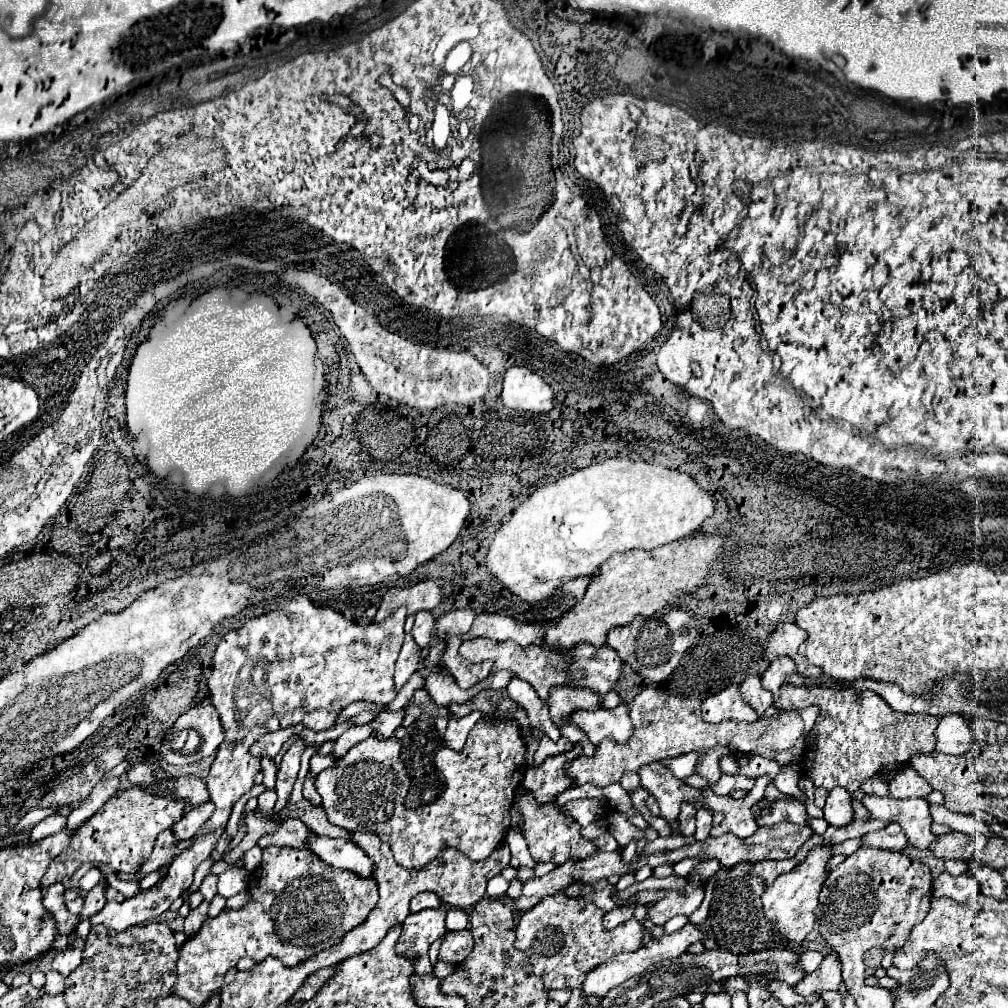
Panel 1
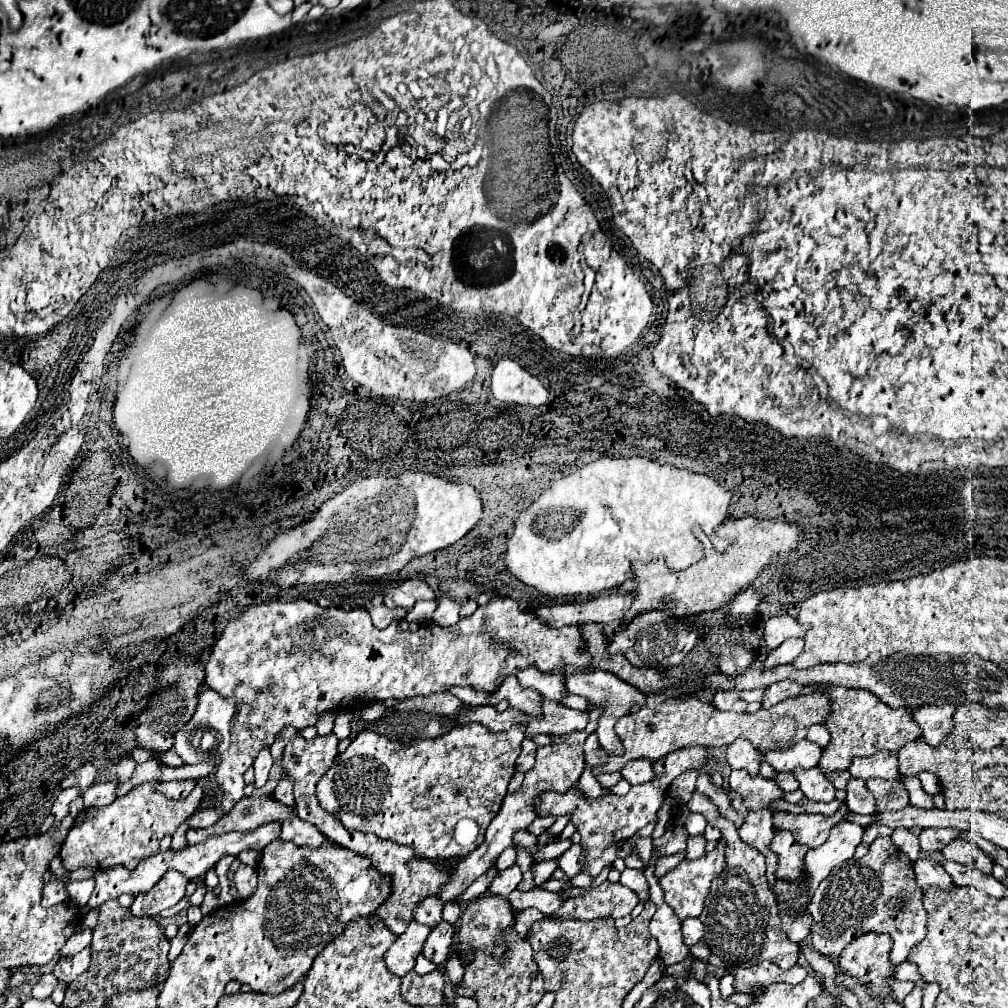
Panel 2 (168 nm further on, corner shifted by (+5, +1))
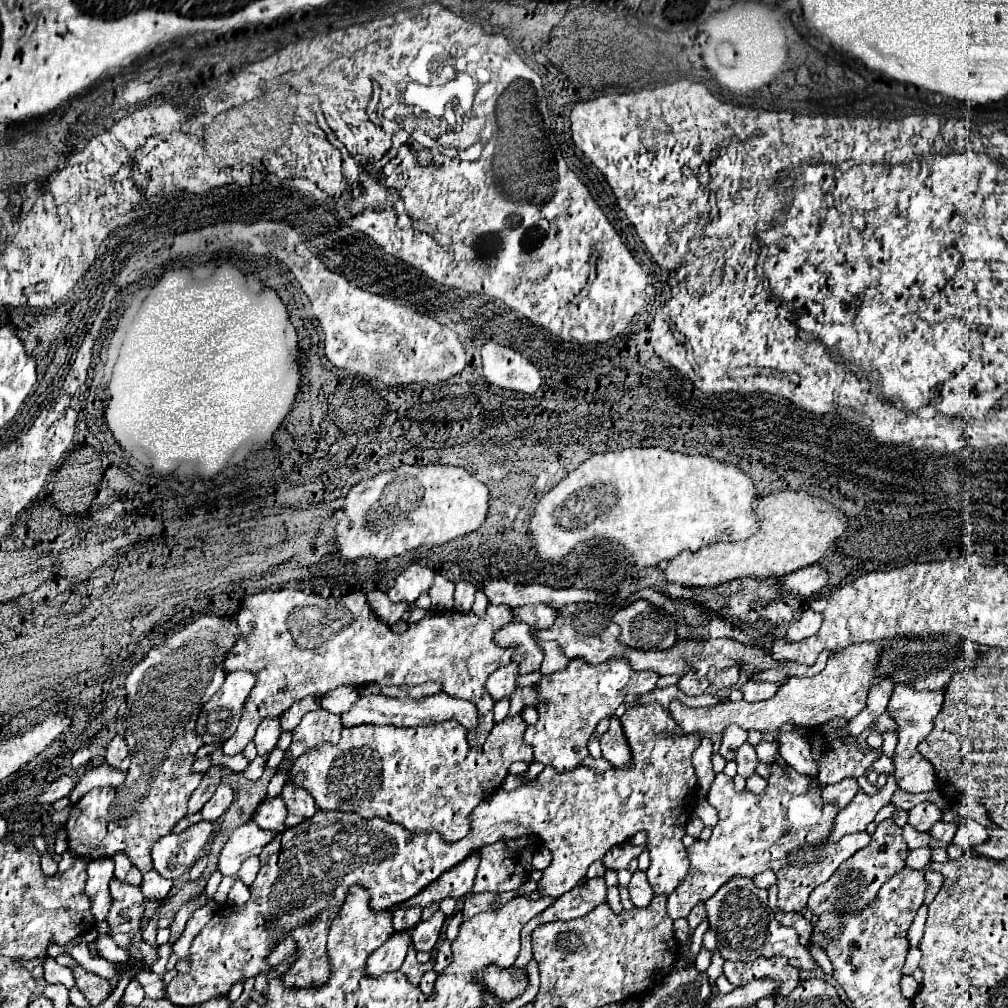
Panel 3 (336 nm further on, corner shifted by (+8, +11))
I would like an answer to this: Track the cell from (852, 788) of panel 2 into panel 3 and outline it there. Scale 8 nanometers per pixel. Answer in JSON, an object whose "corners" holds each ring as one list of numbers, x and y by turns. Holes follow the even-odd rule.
{"corners":[[831,720,809,732,811,752,819,764,817,780,821,784,837,784,843,778,859,778,879,758,875,750,869,750,867,754,861,752,855,740,843,744,837,738,833,738,833,730,837,726,843,726,845,722,847,720]]}

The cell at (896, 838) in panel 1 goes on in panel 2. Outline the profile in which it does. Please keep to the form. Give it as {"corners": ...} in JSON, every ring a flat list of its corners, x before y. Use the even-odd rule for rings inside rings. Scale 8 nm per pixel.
{"corners":[[894,830,892,834,892,842,914,862,920,854,920,844,918,838,910,832,910,830]]}

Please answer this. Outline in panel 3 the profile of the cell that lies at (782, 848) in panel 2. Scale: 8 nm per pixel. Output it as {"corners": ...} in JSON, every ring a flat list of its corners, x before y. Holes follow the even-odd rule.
{"corners":[[773,764,767,790,761,796,755,796,747,790,733,792,733,780,723,772,715,774,707,800,717,808,719,822,707,842,693,842,687,848,691,862,689,872,685,880,669,894,669,916,673,920,685,918,695,904,711,898,731,876,753,878,765,870,773,870,777,876,781,910,801,912,807,906,811,890,829,880,843,860,851,858,871,840,867,832,857,832,843,836,835,844,825,844,837,810,833,804,823,804,819,790,807,790,809,780,811,778,801,776,793,768,789,768,785,774,777,764]]}

